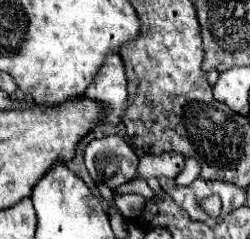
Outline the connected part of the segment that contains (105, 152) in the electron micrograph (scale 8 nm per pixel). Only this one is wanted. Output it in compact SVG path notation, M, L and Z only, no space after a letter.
M120 136L92 140L86 148L84 162L92 180L96 184L106 184L108 188L118 188L136 178L138 156Z

